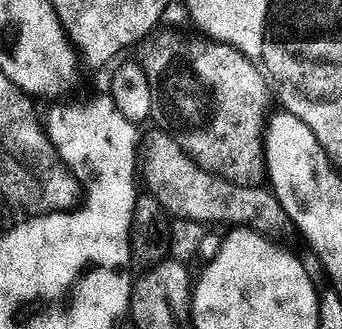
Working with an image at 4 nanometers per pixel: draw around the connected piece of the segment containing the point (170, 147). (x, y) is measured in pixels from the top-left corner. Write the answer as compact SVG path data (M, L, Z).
M167 130L143 136L138 151L139 167L148 186L145 187L147 194L157 200L161 212L169 211L173 220L185 219L203 225L213 223L223 229L247 229L273 241L284 241L288 234L293 234L292 218L282 209L275 193L261 186L242 187L204 171Z

